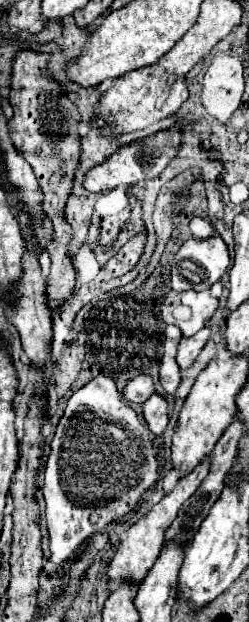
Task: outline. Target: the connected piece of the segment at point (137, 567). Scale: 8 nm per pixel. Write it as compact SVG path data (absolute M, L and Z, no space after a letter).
M207 456L193 472L189 472L187 476L183 476L177 486L165 494L165 498L161 502L157 502L153 506L153 510L141 518L137 524L133 524L127 534L123 536L119 548L117 548L117 554L113 556L111 564L109 564L109 570L107 570L107 576L109 580L135 580L135 582L141 582L145 578L145 574L149 572L149 568L153 566L153 562L157 560L157 554L161 552L161 546L165 542L165 530L171 526L171 522L177 518L177 512L179 508L183 506L185 500L189 500L189 496L199 488L201 480L209 474L209 466L211 466L211 456Z

